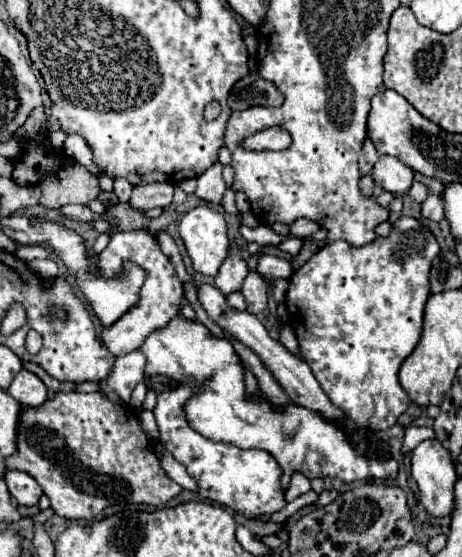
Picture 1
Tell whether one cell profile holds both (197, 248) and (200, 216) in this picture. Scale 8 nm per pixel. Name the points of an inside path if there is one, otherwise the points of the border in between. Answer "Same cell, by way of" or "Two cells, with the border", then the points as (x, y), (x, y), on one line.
Same cell, by way of (208, 233)

